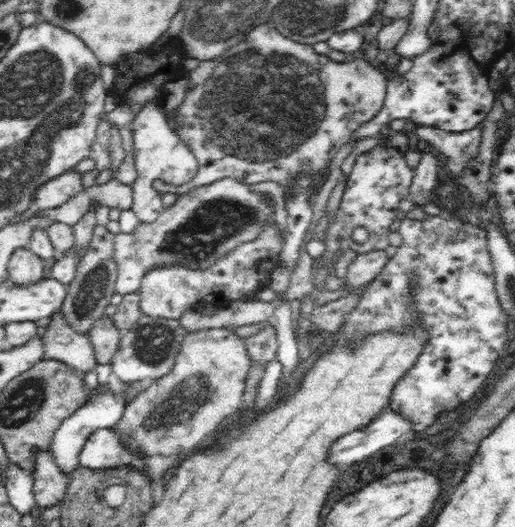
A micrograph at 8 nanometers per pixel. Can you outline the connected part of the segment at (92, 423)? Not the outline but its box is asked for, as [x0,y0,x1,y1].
[48,390,126,475]

